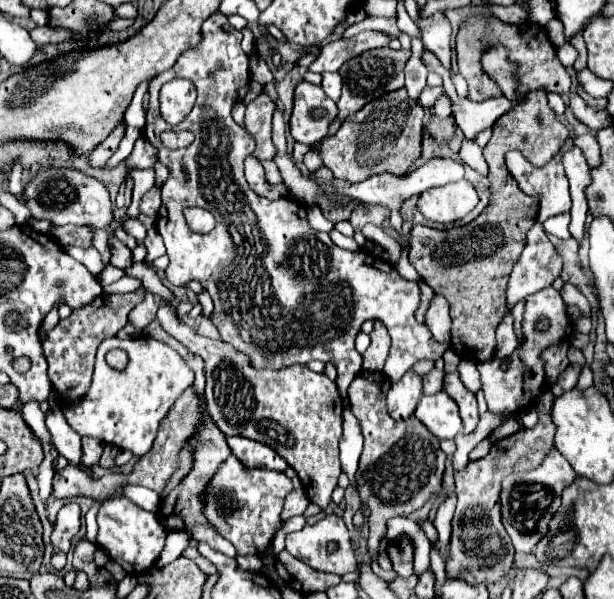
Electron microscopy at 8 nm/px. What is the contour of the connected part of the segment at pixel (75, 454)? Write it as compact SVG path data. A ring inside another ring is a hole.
M51 410L47 414L47 428L51 430L53 444L61 456L69 460L69 464L81 464L81 436L67 424L65 414L61 410Z

